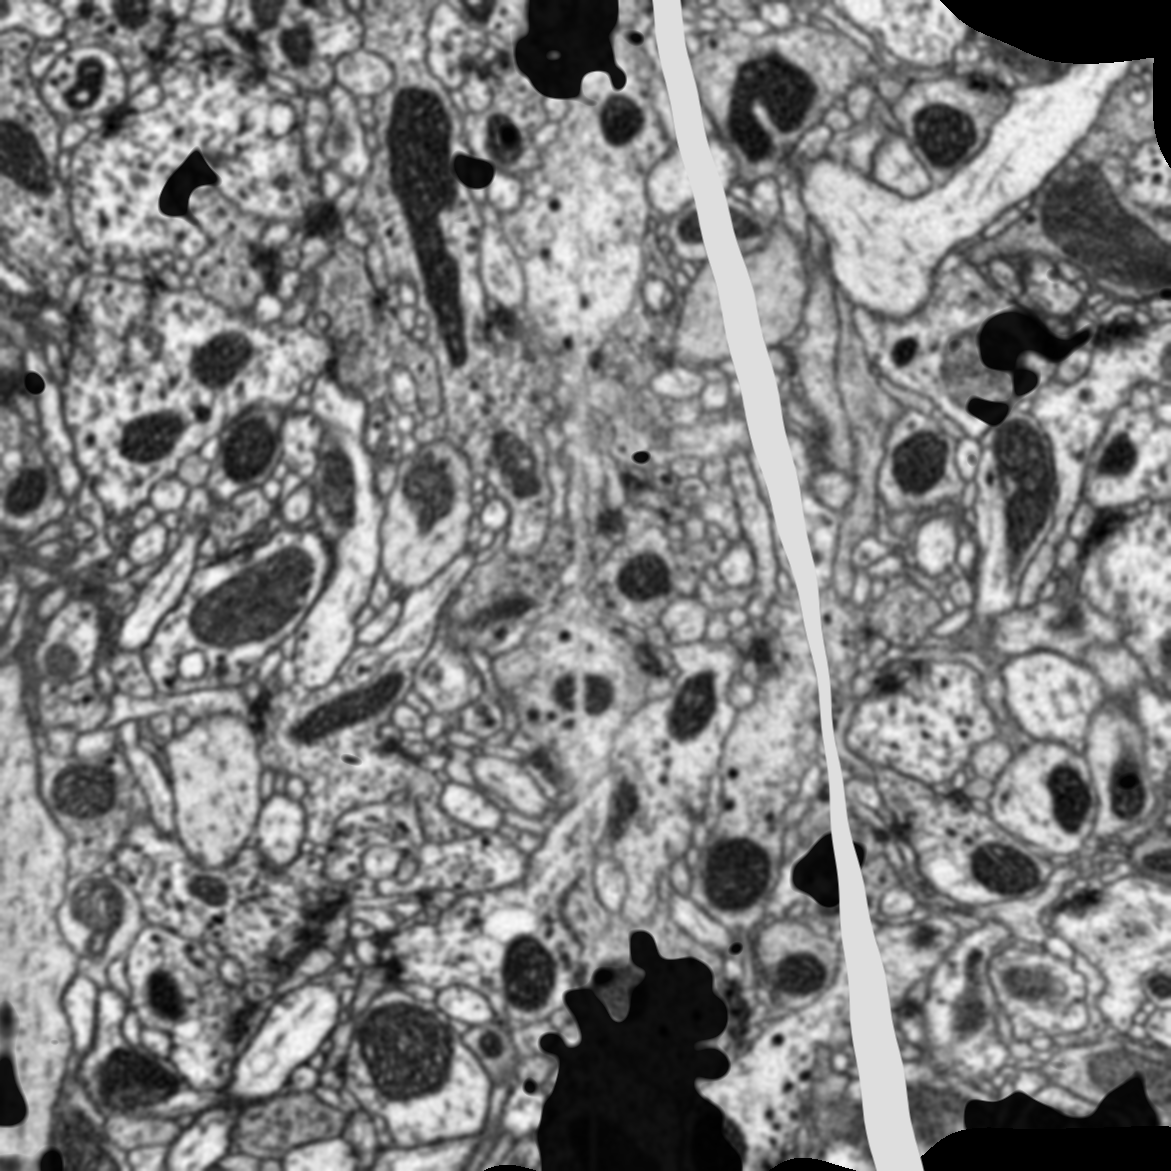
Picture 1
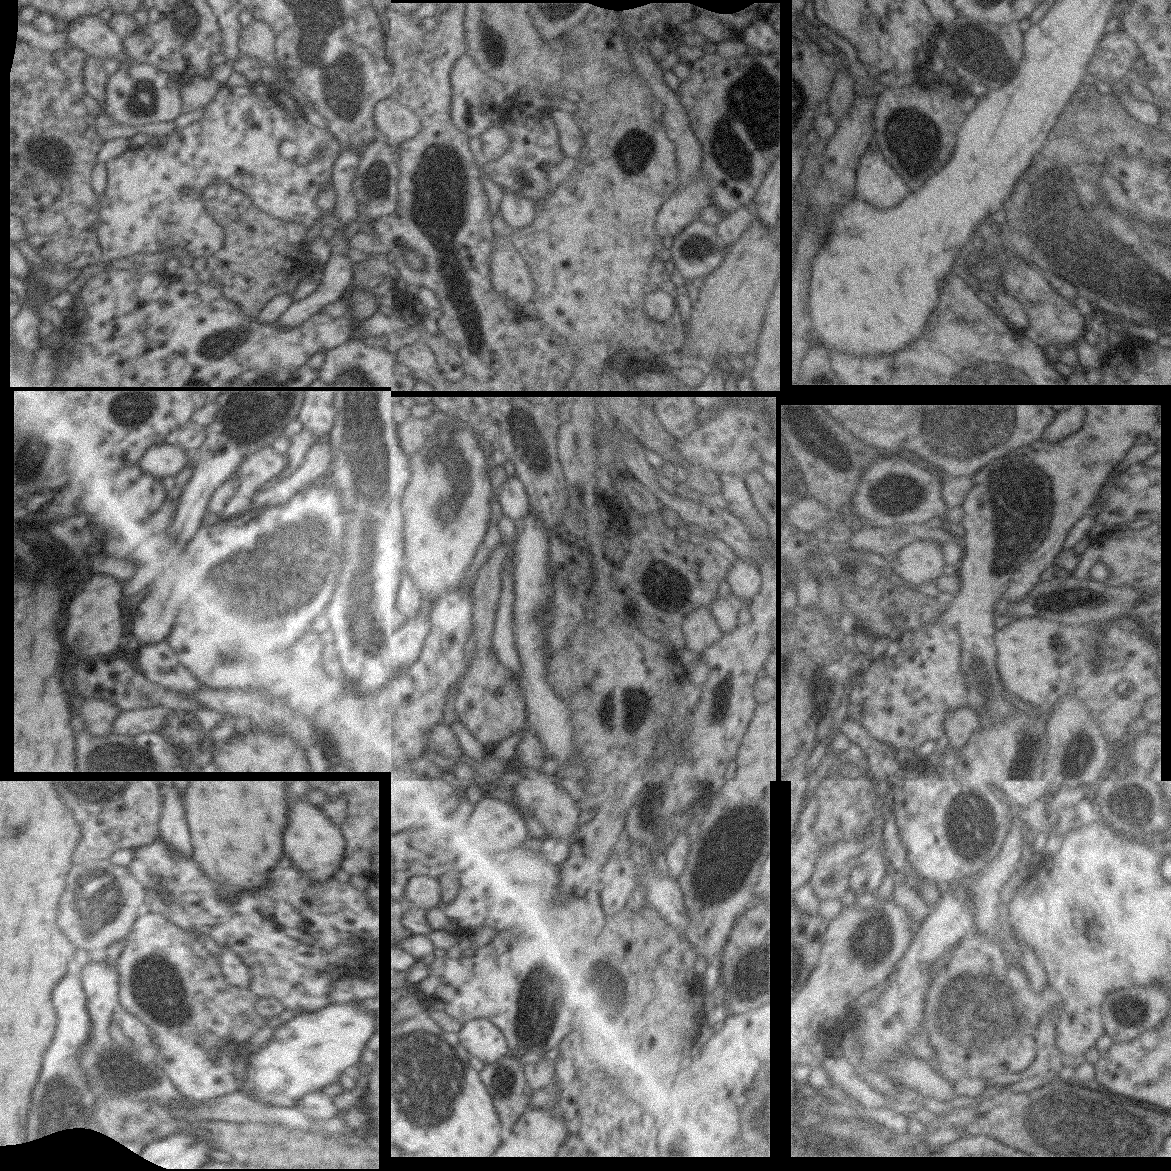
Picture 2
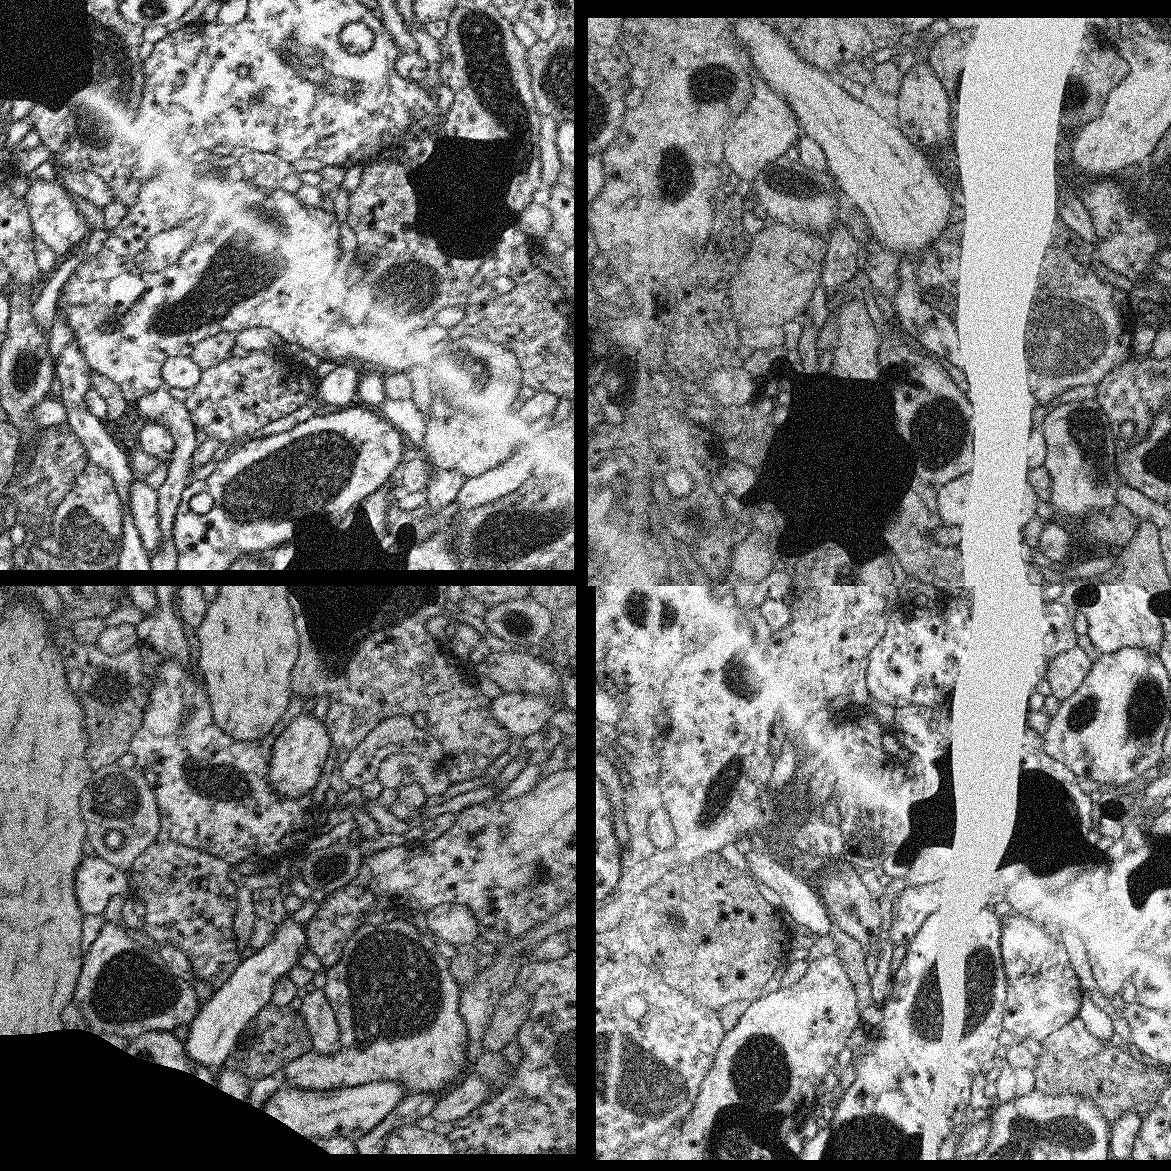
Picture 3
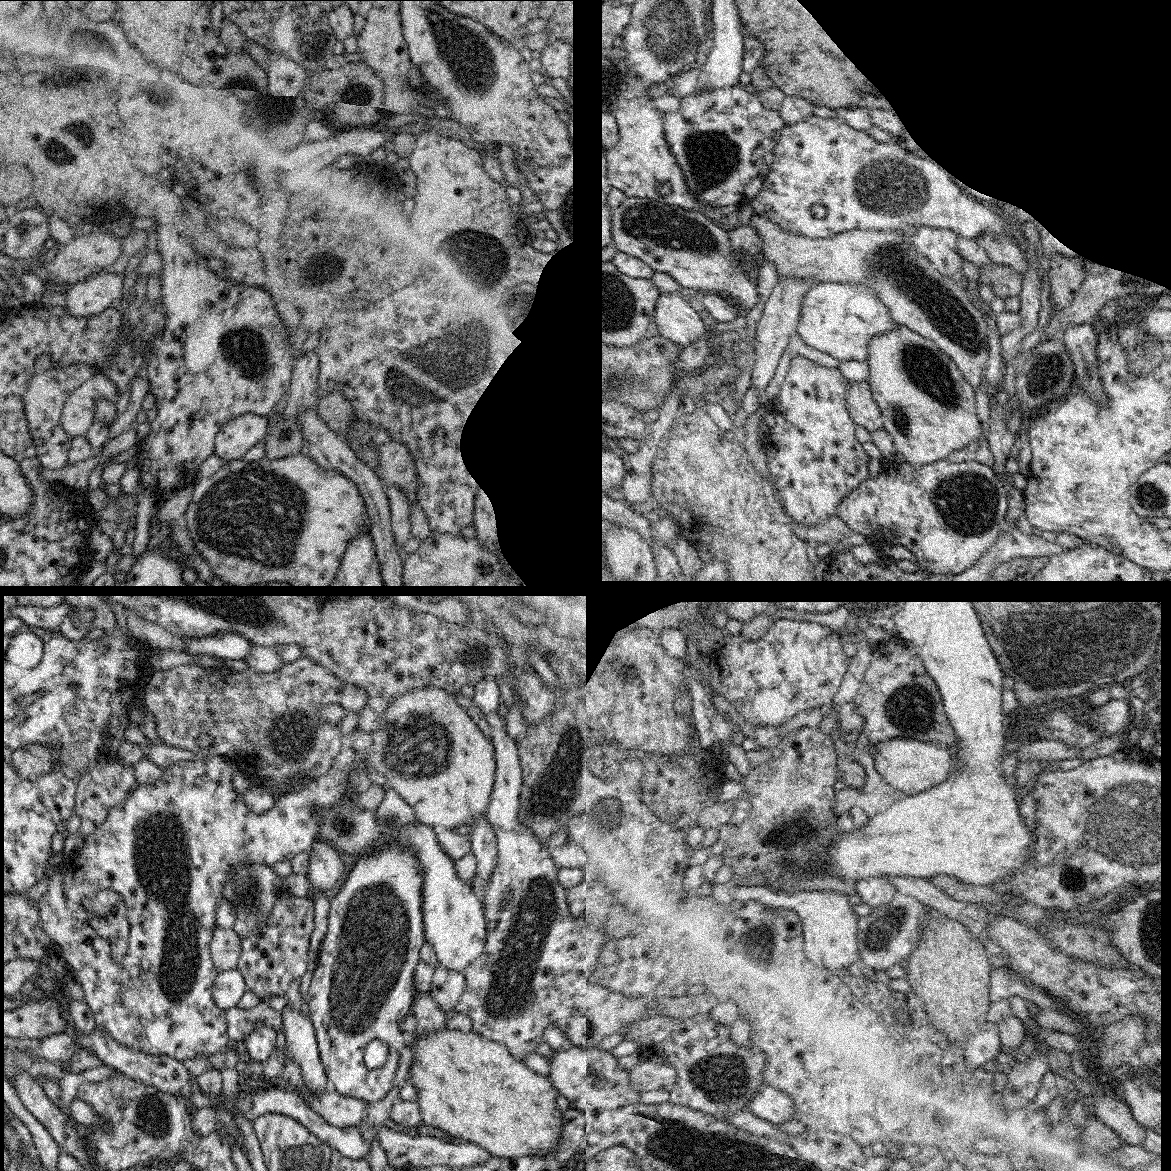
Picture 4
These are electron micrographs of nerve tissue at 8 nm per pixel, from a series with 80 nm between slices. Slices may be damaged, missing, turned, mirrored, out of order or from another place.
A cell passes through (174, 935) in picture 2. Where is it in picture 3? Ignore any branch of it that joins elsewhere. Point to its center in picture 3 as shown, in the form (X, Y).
(190, 903)

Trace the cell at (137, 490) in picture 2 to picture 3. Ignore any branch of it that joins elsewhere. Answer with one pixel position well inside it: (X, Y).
(153, 439)

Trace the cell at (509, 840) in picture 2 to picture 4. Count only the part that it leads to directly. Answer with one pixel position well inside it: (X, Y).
(92, 296)

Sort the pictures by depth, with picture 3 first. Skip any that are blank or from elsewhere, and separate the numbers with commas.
3, 4, 1, 2

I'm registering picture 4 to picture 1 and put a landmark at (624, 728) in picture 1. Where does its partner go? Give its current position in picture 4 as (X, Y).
(126, 132)

